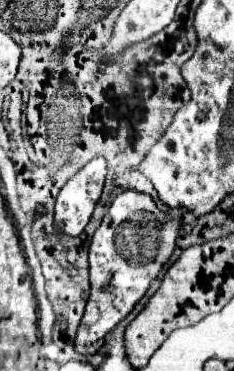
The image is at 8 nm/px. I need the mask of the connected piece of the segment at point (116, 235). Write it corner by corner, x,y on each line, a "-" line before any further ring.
124,191
114,199
88,250
92,289
86,303
86,313
76,333
76,351
80,355
94,355
102,347
106,333
112,331
144,297
150,283
158,277
176,247
178,229
180,223
160,211
150,195

